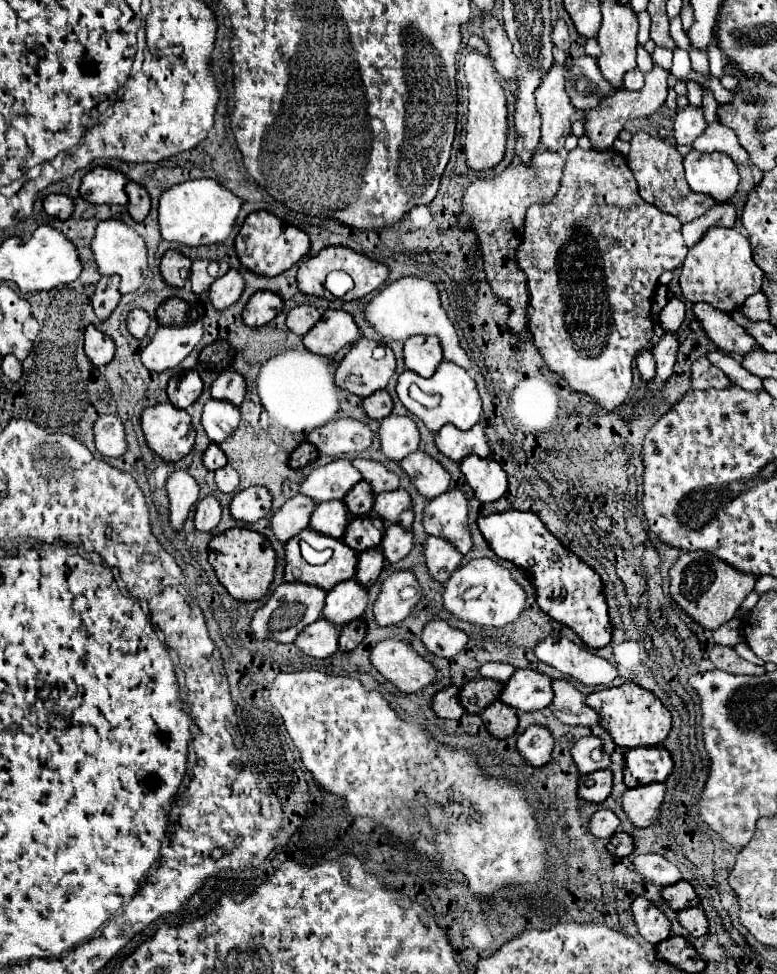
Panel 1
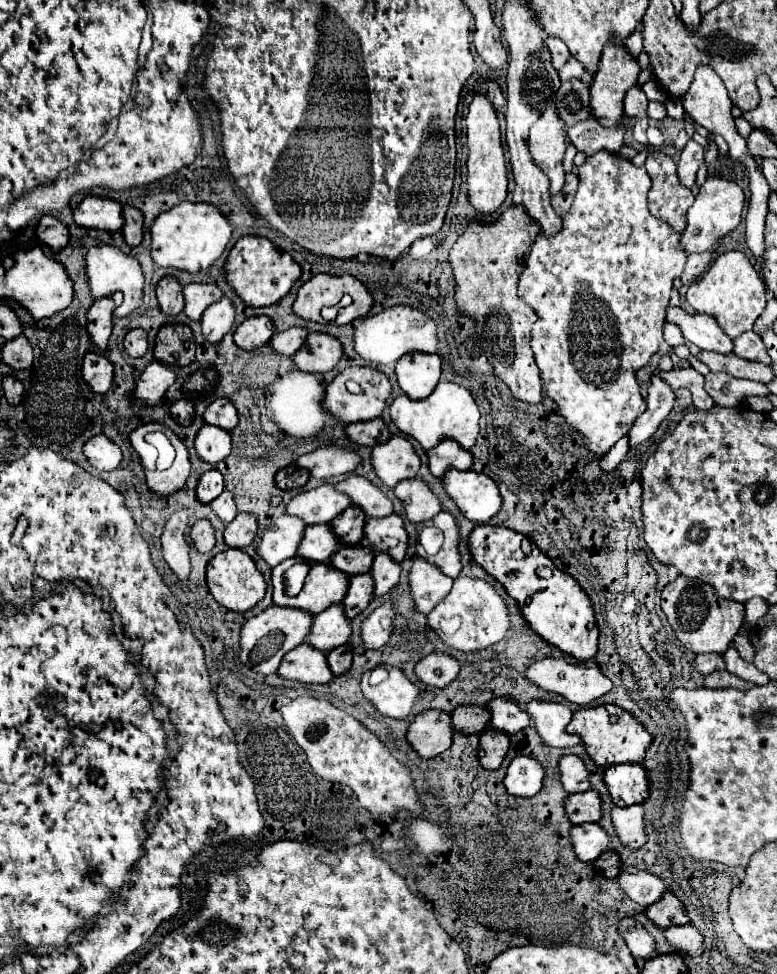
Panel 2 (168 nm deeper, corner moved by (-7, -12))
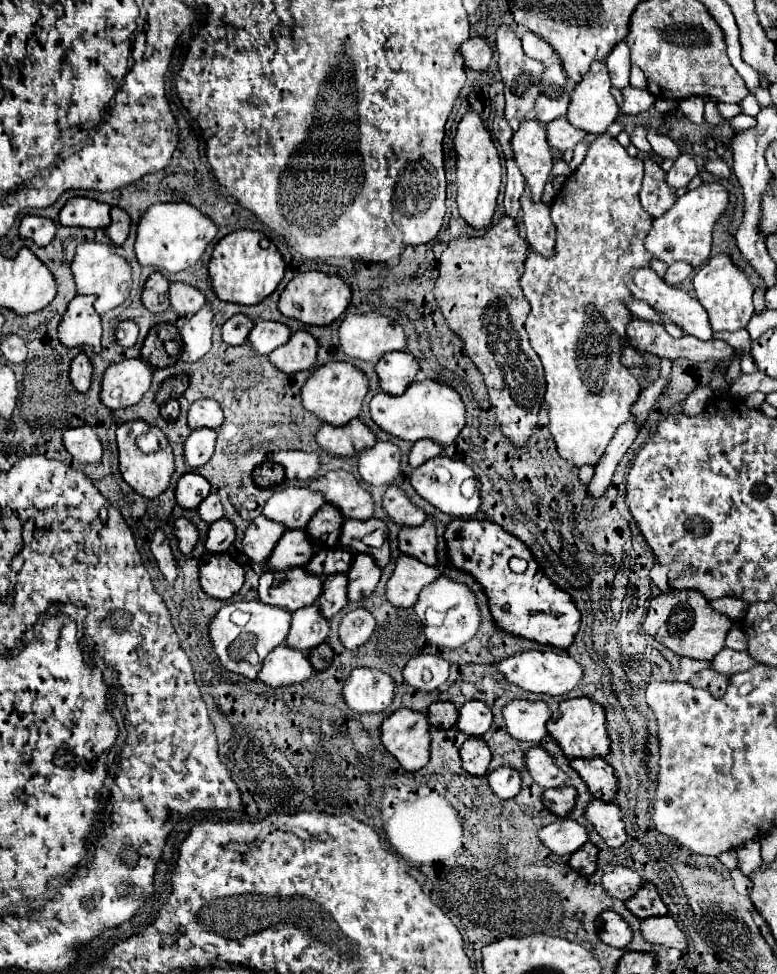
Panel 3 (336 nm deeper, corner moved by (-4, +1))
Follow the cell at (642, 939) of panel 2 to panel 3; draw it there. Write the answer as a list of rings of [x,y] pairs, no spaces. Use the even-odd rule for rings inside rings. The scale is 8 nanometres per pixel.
[[[603,911],[601,913],[601,933],[599,933],[601,941],[611,945],[611,947],[621,947],[625,949],[631,939],[633,939],[633,931],[629,927],[629,923],[615,911]]]

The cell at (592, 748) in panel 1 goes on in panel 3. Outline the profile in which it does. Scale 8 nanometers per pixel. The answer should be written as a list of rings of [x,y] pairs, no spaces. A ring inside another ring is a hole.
[[[533,747],[531,751],[527,751],[527,769],[535,783],[539,783],[545,789],[563,787],[565,781],[569,779],[567,773],[563,773],[557,767],[555,757],[543,747]]]

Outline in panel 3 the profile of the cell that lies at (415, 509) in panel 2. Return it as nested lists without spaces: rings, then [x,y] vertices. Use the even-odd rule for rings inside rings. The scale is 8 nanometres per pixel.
[[[389,485],[385,495],[383,495],[383,507],[387,511],[387,515],[397,523],[397,525],[411,525],[417,527],[421,525],[427,515],[423,509],[419,509],[409,497],[407,493],[397,487],[397,485]]]

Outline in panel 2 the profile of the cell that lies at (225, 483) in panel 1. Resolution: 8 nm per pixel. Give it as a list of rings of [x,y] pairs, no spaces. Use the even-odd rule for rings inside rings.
[[[222,492],[216,500],[210,502],[210,506],[212,506],[212,510],[218,514],[218,518],[220,518],[224,524],[232,522],[234,516],[236,516],[236,512],[238,512],[238,510],[236,510],[236,504],[234,504],[232,492]]]

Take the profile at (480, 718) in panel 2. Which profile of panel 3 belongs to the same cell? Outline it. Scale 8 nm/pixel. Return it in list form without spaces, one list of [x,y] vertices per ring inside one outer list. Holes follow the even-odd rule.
[[[451,701],[433,703],[427,709],[427,715],[429,715],[431,725],[435,725],[439,729],[451,729],[451,727],[455,727],[455,721],[459,719],[459,711]]]

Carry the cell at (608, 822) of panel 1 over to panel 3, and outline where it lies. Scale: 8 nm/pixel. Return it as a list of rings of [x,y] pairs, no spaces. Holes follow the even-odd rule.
[[[563,817],[539,831],[539,837],[543,837],[543,843],[555,853],[555,855],[571,855],[575,853],[583,843],[589,841],[589,831],[585,825],[577,823],[571,817]]]

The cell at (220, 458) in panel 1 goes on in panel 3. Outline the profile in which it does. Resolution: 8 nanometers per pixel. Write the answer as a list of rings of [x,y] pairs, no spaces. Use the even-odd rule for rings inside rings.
[[[185,473],[175,489],[175,497],[177,503],[183,509],[197,509],[197,505],[209,495],[211,485],[205,477],[201,477],[199,473]]]

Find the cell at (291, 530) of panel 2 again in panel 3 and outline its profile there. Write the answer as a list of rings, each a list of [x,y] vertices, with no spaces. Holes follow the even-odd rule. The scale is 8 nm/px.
[[[255,517],[243,537],[243,553],[255,561],[255,563],[265,563],[269,561],[279,537],[283,535],[283,523],[271,521],[269,517]]]

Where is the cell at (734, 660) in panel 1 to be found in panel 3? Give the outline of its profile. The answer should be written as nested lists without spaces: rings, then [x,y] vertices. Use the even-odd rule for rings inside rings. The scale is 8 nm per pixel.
[[[705,669],[701,673],[695,673],[689,683],[695,685],[695,687],[703,687],[703,689],[709,689],[711,693],[715,693],[715,697],[721,697],[727,689],[731,681],[731,675],[723,675],[719,671],[713,671],[713,669]]]

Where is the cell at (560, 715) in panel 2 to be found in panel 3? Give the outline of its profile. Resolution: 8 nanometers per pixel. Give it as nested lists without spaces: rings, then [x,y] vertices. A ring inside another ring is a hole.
[[[513,699],[503,707],[505,729],[519,741],[539,743],[549,733],[545,723],[553,717],[553,709],[545,701]]]

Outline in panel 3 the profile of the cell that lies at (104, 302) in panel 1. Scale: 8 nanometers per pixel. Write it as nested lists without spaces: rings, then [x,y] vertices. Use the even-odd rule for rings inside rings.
[[[77,295],[59,325],[59,339],[67,347],[91,345],[99,349],[101,345],[101,315],[95,311],[95,295]]]

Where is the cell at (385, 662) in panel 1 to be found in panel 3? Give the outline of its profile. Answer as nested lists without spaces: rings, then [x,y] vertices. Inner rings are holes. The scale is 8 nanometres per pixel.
[[[357,667],[351,671],[345,687],[343,697],[349,705],[349,709],[357,713],[377,713],[385,711],[393,697],[395,697],[397,683],[391,675],[369,669],[369,667]]]

